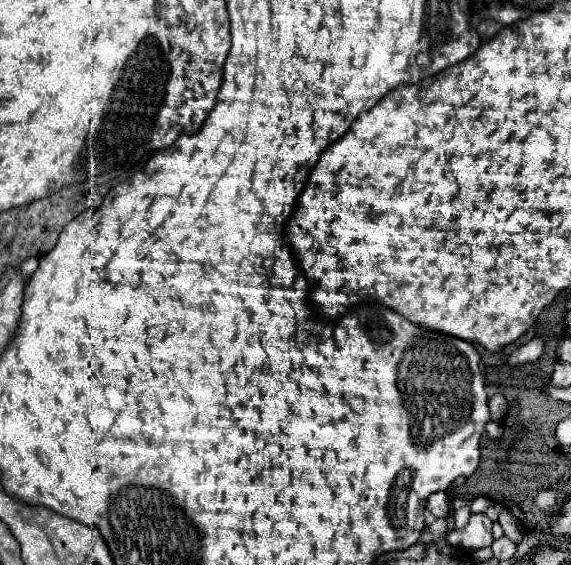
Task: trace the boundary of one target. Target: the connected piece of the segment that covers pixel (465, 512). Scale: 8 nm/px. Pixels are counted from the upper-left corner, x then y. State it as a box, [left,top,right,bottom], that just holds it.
[452,507,470,529]

